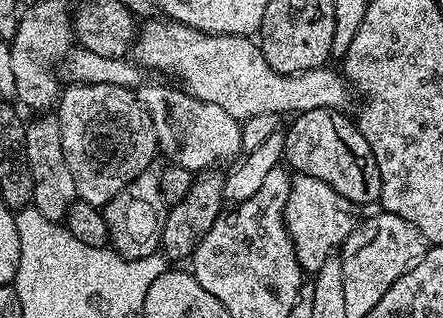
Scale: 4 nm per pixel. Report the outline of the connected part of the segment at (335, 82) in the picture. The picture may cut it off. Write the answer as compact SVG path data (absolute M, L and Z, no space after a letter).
M158 17L146 20L138 28L133 44L133 59L144 69L156 67L167 75L172 75L195 99L209 101L209 105L218 105L233 118L240 121L253 117L257 113L273 113L280 117L291 117L309 109L327 107L331 111L346 108L349 84L338 70L330 71L330 66L314 67L308 71L298 71L295 75L282 75L265 61L263 51L254 38L246 35L210 35L204 31L179 23L176 19Z

